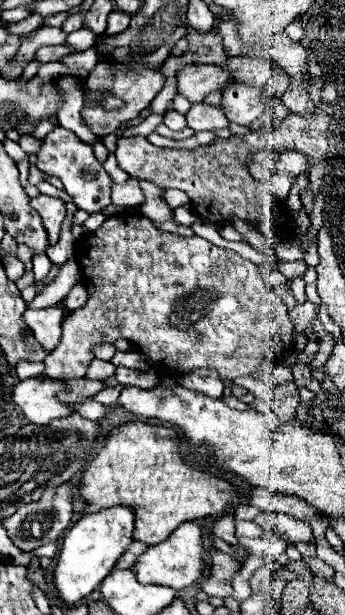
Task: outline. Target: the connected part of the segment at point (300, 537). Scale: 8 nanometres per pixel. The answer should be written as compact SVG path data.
M279 514L277 518L271 518L271 524L273 524L273 528L277 528L291 542L311 542L311 544L315 542L309 522L295 520L291 516L281 516Z

